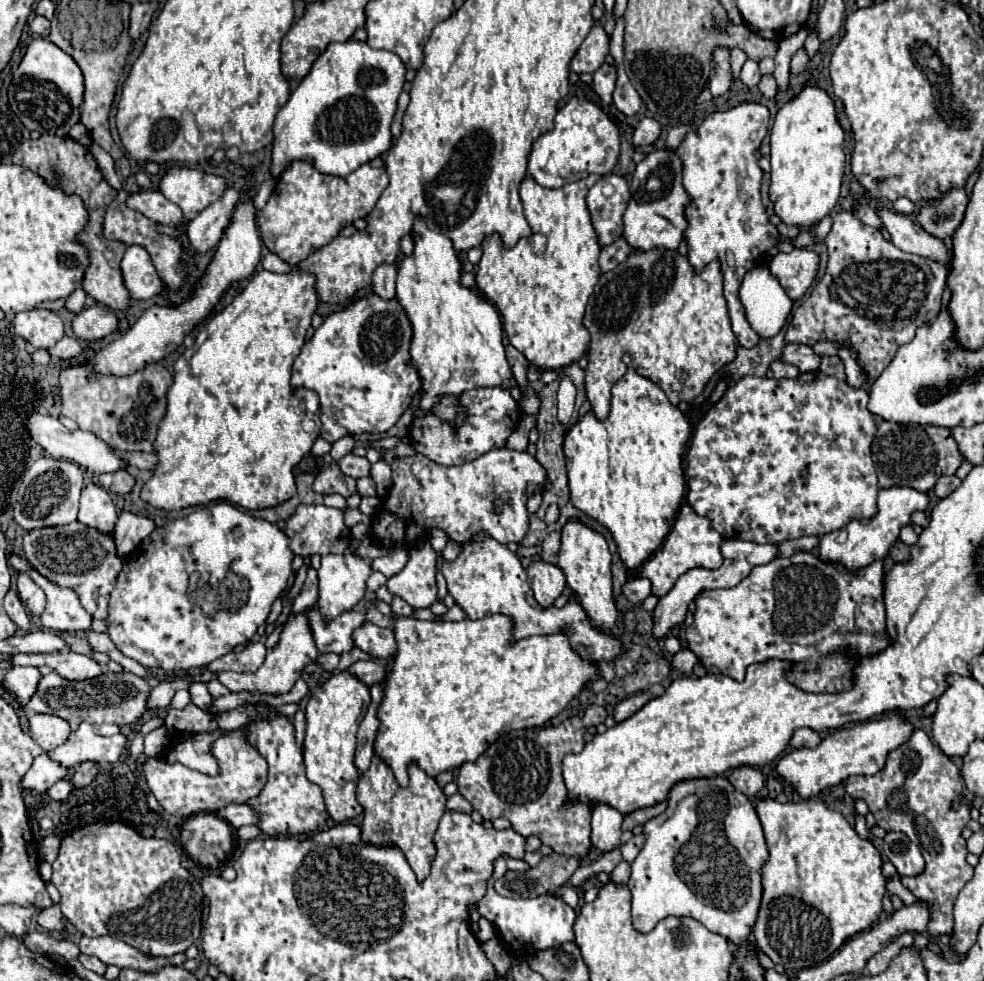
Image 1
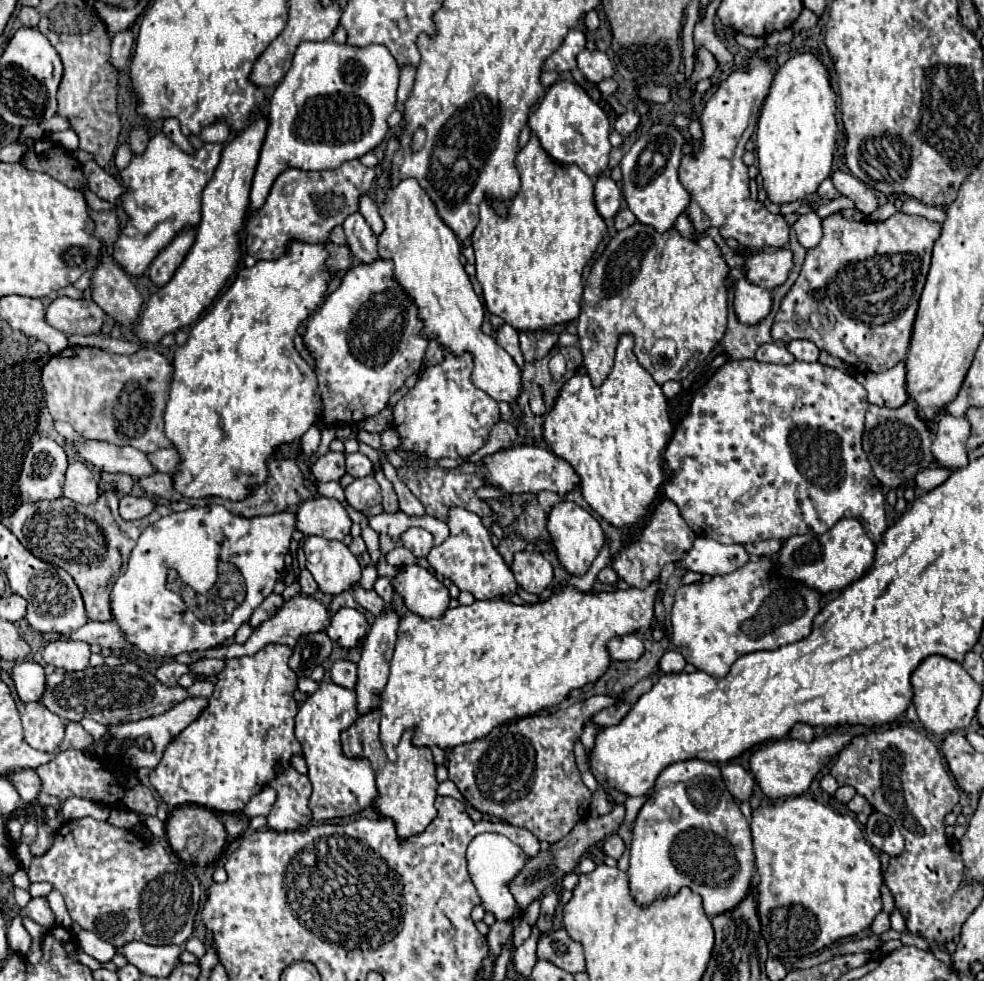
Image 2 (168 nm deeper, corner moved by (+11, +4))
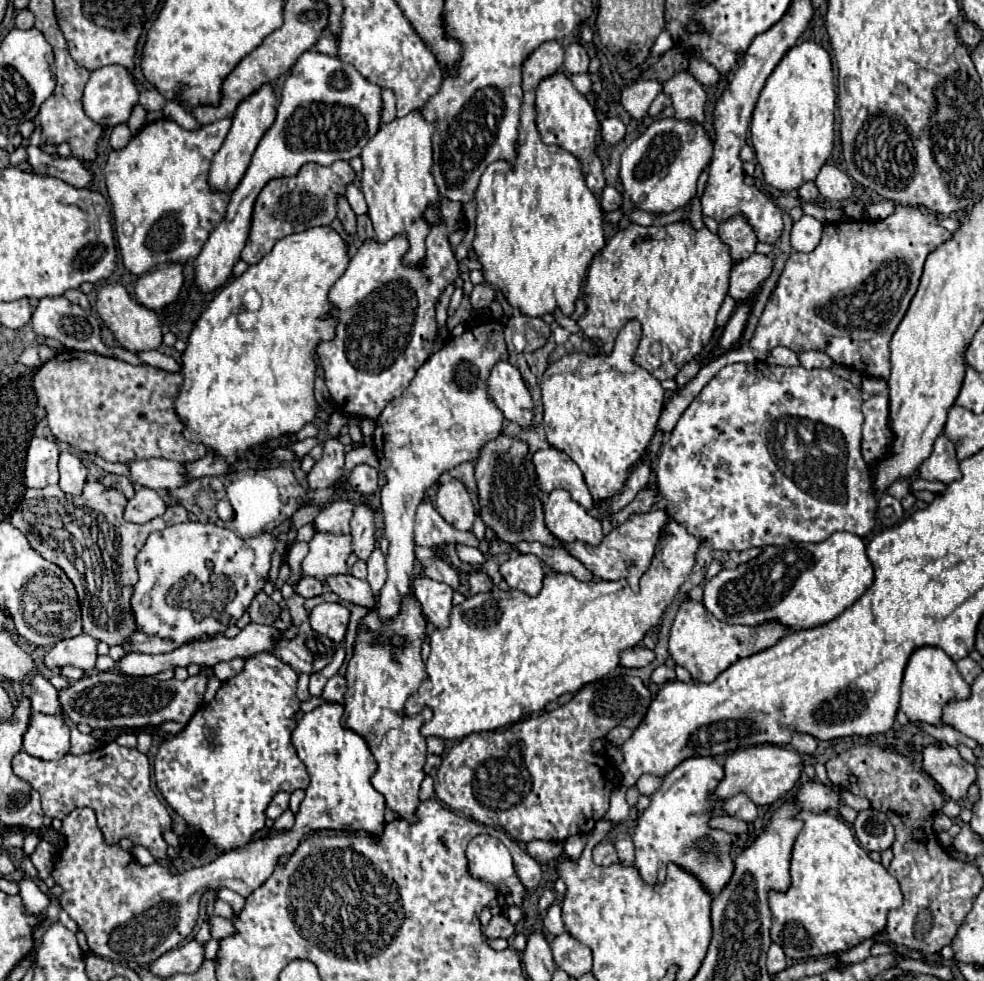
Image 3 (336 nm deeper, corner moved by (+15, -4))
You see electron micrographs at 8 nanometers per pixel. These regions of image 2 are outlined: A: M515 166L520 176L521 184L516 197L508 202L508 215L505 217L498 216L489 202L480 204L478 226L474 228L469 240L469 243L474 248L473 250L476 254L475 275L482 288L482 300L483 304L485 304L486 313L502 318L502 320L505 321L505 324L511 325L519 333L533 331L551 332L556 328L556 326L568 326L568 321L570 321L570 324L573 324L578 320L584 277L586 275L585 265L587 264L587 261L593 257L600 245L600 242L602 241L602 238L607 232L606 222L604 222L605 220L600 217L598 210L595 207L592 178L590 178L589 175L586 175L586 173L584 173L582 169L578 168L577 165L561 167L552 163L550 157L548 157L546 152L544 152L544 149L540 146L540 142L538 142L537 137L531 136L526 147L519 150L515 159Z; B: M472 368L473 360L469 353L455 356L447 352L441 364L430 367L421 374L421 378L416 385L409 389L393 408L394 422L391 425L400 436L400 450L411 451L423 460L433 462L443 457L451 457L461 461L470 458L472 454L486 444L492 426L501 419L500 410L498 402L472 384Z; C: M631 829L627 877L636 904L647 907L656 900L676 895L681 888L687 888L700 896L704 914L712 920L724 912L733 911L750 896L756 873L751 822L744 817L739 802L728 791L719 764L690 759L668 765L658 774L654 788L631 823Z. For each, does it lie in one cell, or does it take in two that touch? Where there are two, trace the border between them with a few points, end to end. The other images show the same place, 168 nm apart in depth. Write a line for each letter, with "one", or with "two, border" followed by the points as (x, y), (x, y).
A: one
B: one
C: one

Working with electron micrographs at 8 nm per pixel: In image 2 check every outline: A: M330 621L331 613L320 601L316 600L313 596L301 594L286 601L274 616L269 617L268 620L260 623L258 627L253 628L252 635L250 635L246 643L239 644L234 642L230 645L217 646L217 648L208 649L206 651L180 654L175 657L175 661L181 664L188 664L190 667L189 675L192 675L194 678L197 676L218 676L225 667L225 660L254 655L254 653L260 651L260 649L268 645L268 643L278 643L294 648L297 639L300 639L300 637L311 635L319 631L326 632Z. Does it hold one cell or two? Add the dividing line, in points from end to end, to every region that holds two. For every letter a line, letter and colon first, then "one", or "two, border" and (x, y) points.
A: two, border (224, 660), (222, 658), (204, 657), (195, 660), (189, 665)

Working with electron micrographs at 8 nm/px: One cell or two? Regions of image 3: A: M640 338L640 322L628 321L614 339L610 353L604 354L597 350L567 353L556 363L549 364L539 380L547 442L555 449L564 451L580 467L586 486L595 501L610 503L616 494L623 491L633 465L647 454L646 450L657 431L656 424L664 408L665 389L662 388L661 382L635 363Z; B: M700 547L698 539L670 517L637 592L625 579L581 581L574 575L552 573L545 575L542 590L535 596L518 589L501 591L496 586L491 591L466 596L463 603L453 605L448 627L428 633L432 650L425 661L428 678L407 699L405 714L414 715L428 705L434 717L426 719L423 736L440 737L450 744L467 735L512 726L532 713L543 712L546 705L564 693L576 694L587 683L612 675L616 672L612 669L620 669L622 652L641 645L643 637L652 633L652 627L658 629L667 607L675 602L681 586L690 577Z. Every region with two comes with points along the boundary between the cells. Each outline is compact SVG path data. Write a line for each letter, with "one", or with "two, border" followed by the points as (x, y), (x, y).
A: one
B: one

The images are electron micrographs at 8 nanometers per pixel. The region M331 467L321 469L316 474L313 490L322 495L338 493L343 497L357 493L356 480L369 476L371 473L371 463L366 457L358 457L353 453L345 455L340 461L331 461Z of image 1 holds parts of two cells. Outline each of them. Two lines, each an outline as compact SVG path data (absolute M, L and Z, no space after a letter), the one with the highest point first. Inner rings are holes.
M353 453L345 455L340 459L339 466L341 471L353 479L359 480L361 477L369 476L371 473L371 463L367 461L366 457L358 457Z
M331 461L330 464L331 467L327 467L327 469L323 467L316 474L313 490L319 494L319 497L338 493L338 495L348 498L354 493L357 493L356 479L345 475L340 469L339 462Z

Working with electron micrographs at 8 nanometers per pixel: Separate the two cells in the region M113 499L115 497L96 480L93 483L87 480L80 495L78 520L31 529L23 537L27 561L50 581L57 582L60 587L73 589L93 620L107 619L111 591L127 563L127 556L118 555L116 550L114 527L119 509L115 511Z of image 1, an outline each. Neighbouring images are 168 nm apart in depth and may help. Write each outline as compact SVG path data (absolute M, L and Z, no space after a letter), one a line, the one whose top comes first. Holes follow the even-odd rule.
M96 480L93 483L85 481L80 495L78 521L102 533L114 532L119 509L115 511L113 499L115 497Z
M78 520L35 528L25 533L23 551L27 561L41 575L57 582L60 587L73 589L93 620L107 619L111 591L115 588L117 576L127 563L127 556L117 553L114 532L102 533Z

